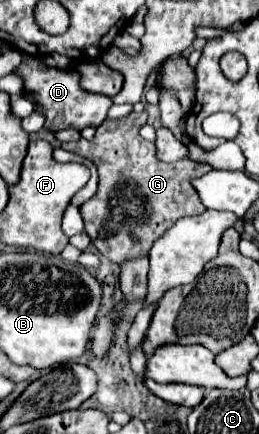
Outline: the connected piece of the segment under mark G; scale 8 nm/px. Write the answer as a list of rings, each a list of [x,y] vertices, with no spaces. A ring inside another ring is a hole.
[[[129,113],[127,117],[101,123],[97,127],[97,133],[91,141],[79,139],[75,143],[61,143],[63,149],[69,149],[77,155],[83,155],[91,159],[99,171],[99,189],[93,199],[83,203],[81,217],[85,221],[85,231],[91,237],[91,243],[99,249],[103,257],[107,257],[111,263],[123,263],[125,259],[133,257],[145,257],[151,249],[151,245],[169,229],[173,223],[185,215],[199,215],[205,211],[205,205],[201,203],[195,187],[191,185],[193,179],[209,173],[213,167],[205,163],[195,163],[191,159],[175,161],[175,163],[161,163],[155,157],[155,145],[151,141],[145,141],[139,135],[139,127],[147,121],[147,113]]]

